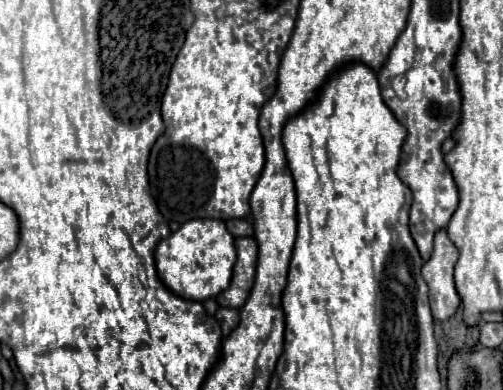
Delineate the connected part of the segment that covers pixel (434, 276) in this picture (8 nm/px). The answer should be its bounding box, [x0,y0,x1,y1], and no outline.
[421,230,461,322]

